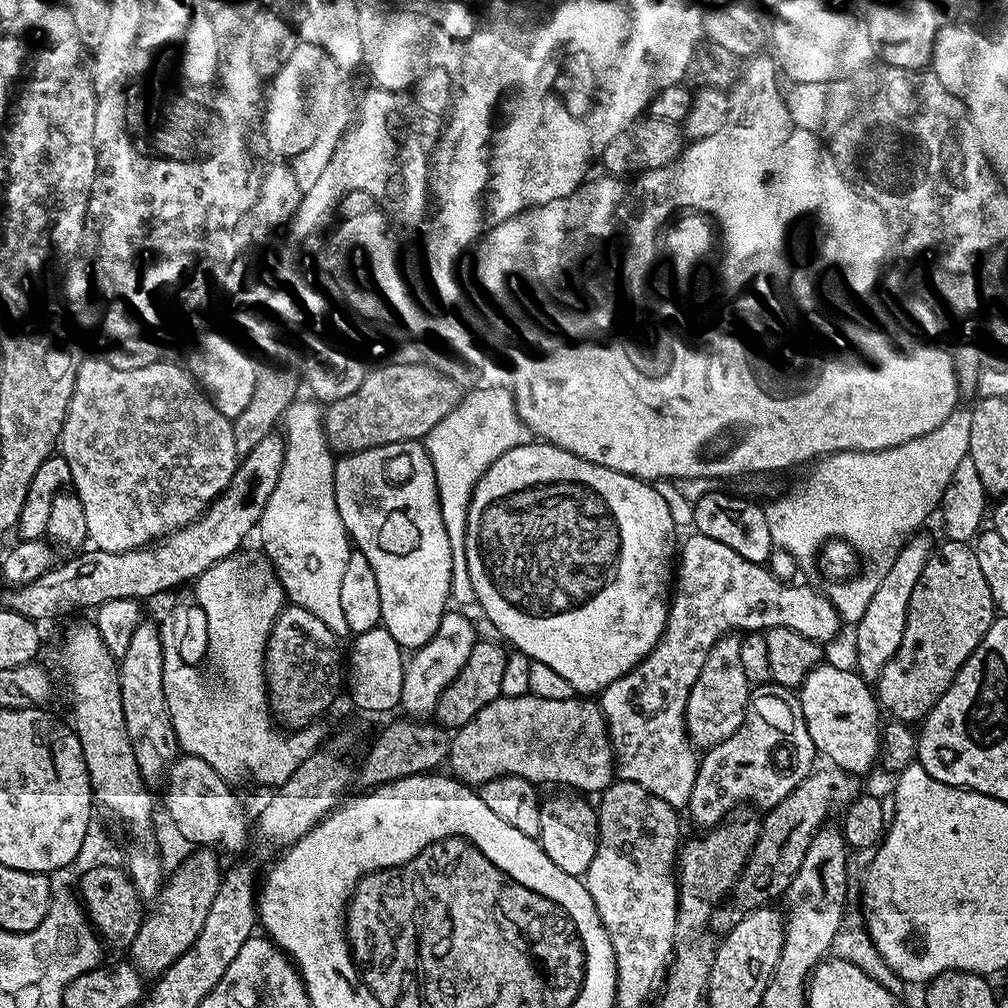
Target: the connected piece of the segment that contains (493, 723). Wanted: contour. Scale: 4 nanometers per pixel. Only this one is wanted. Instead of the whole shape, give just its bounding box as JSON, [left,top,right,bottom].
[446,694,614,794]

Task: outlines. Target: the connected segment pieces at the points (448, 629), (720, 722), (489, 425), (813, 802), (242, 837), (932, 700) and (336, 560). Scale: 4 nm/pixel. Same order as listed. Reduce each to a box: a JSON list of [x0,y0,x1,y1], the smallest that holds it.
[[400,611,478,718],[686,634,750,750],[424,387,532,606],[710,766,862,929],[163,755,250,852],[874,539,996,722],[258,398,350,638]]

